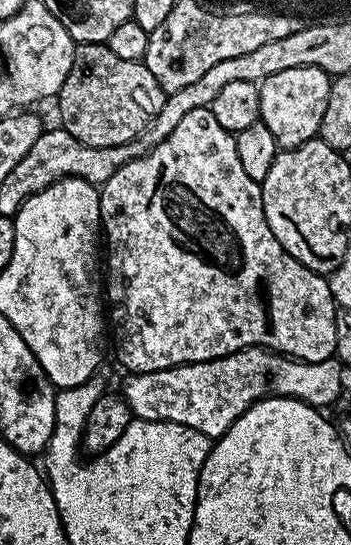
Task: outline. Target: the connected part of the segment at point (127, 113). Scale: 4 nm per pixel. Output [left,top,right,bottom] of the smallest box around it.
[57,43,167,147]

